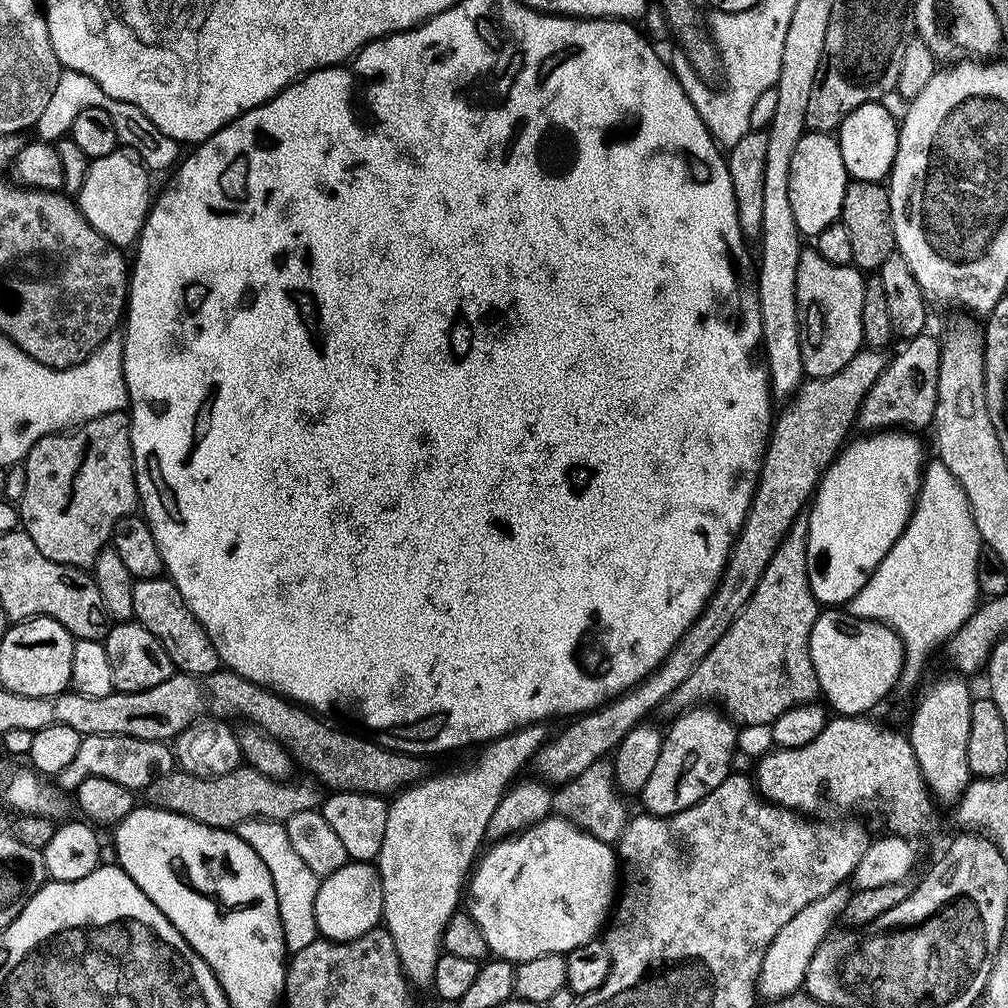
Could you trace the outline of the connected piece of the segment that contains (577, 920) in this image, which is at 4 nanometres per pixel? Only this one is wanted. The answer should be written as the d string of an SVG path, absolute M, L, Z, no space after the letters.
M555 814L548 816L545 820L540 820L538 823L533 824L532 827L525 828L511 842L496 842L493 844L496 845L488 853L485 851L479 857L478 863L475 865L474 871L471 873L470 879L466 884L467 911L474 918L474 922L478 922L478 926L488 943L489 953L493 957L519 962L545 956L546 954L554 954L555 952L566 954L570 950L574 950L591 940L595 940L601 935L602 929L605 927L606 921L613 911L614 901L618 896L618 856L614 851L613 845L598 842L598 838L586 834L582 829L577 828L575 824L564 819L563 816Z

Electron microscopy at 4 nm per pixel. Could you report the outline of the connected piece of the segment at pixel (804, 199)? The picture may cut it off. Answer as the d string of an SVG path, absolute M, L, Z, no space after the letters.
M805 131L804 137L800 139L798 146L794 150L794 158L790 162L790 206L794 209L794 222L798 222L798 230L800 231L801 237L815 238L819 232L826 230L826 226L830 226L839 221L840 211L842 210L842 198L846 194L849 183L850 177L846 170L846 166L843 165L842 150L837 144L837 137L827 132Z

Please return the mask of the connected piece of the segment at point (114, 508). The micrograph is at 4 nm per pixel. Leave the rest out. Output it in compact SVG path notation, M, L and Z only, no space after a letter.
M127 411L102 414L75 425L71 430L51 432L34 442L24 457L22 467L26 470L26 490L22 490L22 498L18 501L20 522L23 532L46 558L59 564L69 564L72 568L91 569L100 553L109 547L116 523L137 511L140 495L136 489L131 429Z

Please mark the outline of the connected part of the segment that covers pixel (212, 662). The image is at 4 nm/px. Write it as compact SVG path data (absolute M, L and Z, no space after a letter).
M159 576L135 581L134 620L150 630L150 634L154 634L158 642L162 642L176 672L184 672L187 676L205 676L221 671L220 655L214 650L206 630L190 610L190 606L186 606L173 580Z

